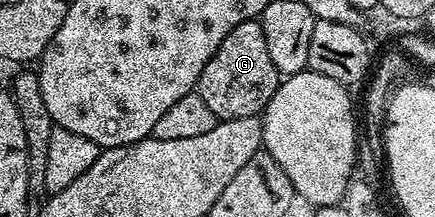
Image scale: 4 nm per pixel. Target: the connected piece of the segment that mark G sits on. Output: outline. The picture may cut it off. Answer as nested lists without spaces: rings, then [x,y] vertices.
[[[258,20],[246,21],[237,23],[237,27],[221,39],[221,47],[217,47],[213,59],[205,63],[205,71],[201,71],[197,92],[216,119],[257,117],[267,108],[269,99],[273,99],[280,80],[281,75],[269,55],[262,24]]]

